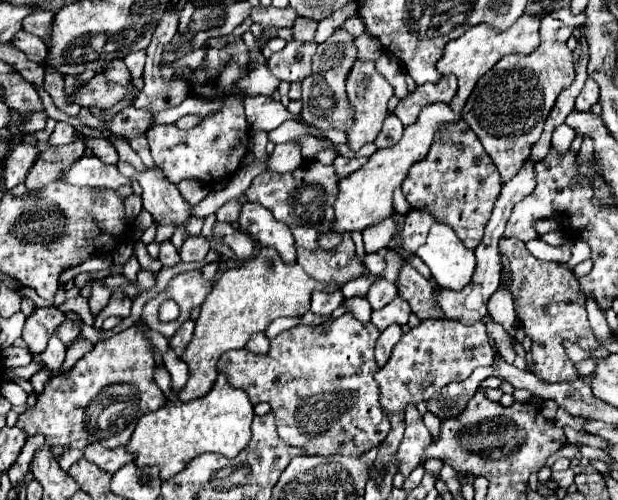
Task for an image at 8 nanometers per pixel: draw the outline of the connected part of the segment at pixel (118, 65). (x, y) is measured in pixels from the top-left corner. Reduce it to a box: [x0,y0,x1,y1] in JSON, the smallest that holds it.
[104,57,130,87]

